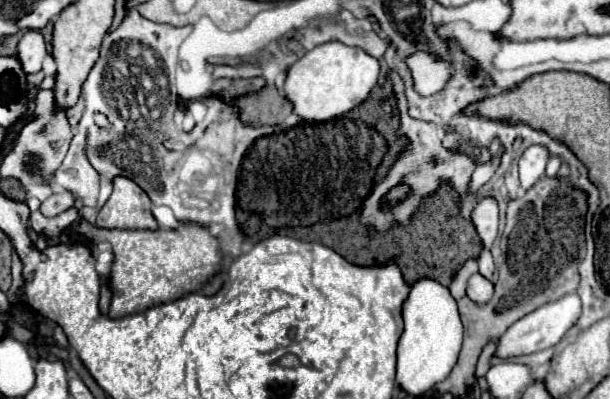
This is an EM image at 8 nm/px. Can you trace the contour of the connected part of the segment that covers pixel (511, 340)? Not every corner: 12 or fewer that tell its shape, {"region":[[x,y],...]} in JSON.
{"region":[[567,294],[517,320],[497,342],[511,358],[555,346],[581,316]]}

